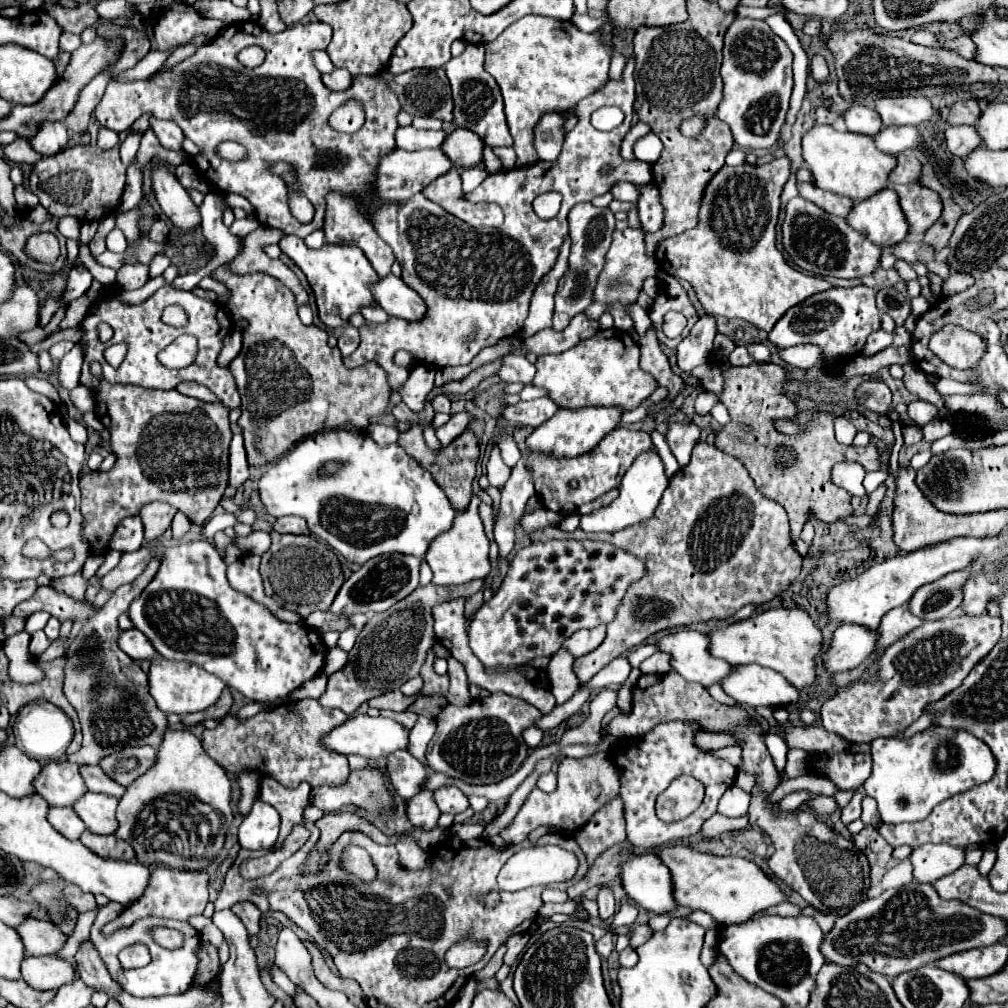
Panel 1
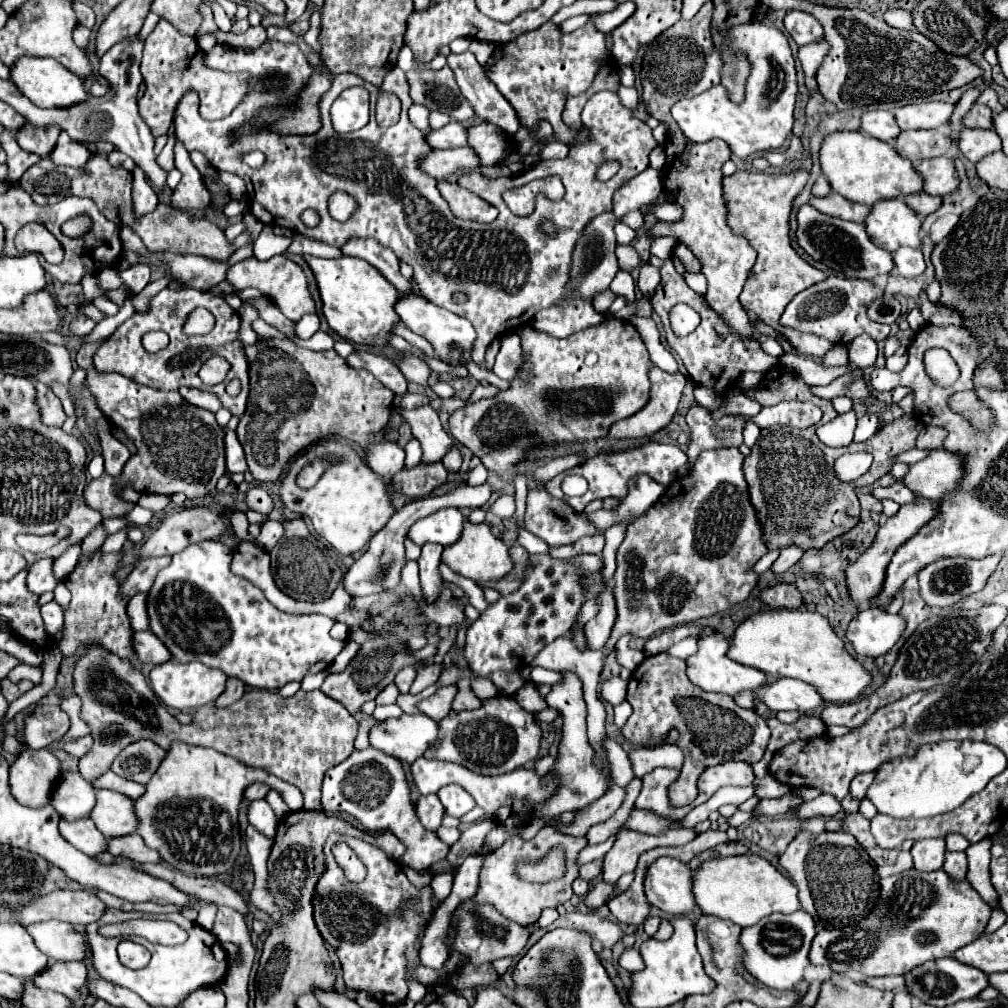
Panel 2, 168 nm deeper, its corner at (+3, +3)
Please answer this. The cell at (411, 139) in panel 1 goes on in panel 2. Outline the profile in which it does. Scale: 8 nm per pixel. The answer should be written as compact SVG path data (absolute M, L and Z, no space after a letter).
M452 119L446 127L432 131L430 135L424 135L424 139L434 149L456 149L468 145L468 129L462 123Z

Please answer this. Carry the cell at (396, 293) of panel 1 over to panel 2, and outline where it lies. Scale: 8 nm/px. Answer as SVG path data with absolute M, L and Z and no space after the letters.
M412 293L412 295L402 295L400 301L396 303L396 313L400 315L402 323L416 335L422 335L434 349L434 353L448 365L458 367L464 365L466 361L470 361L470 353L472 353L472 345L476 341L476 331L472 327L472 323L464 317L458 317L446 309L436 307L434 303L426 301L424 297Z

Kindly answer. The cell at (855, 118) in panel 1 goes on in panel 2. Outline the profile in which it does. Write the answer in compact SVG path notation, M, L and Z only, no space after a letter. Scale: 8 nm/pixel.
M870 111L862 117L862 131L876 139L892 143L902 129L898 127L896 117L890 111Z

